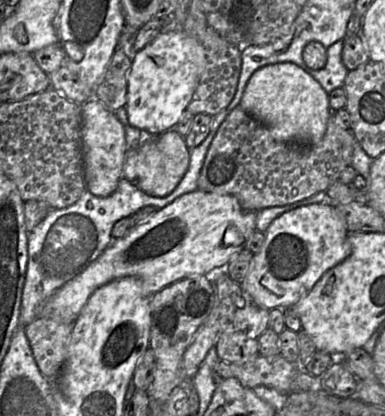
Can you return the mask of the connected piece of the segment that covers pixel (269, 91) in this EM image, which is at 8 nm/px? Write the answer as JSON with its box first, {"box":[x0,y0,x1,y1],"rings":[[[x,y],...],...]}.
{"box":[239,62,333,148],"rings":[[[291,62],[270,64],[256,70],[246,84],[239,105],[264,124],[277,141],[304,148],[323,138],[333,113],[328,93],[312,76]]]}

